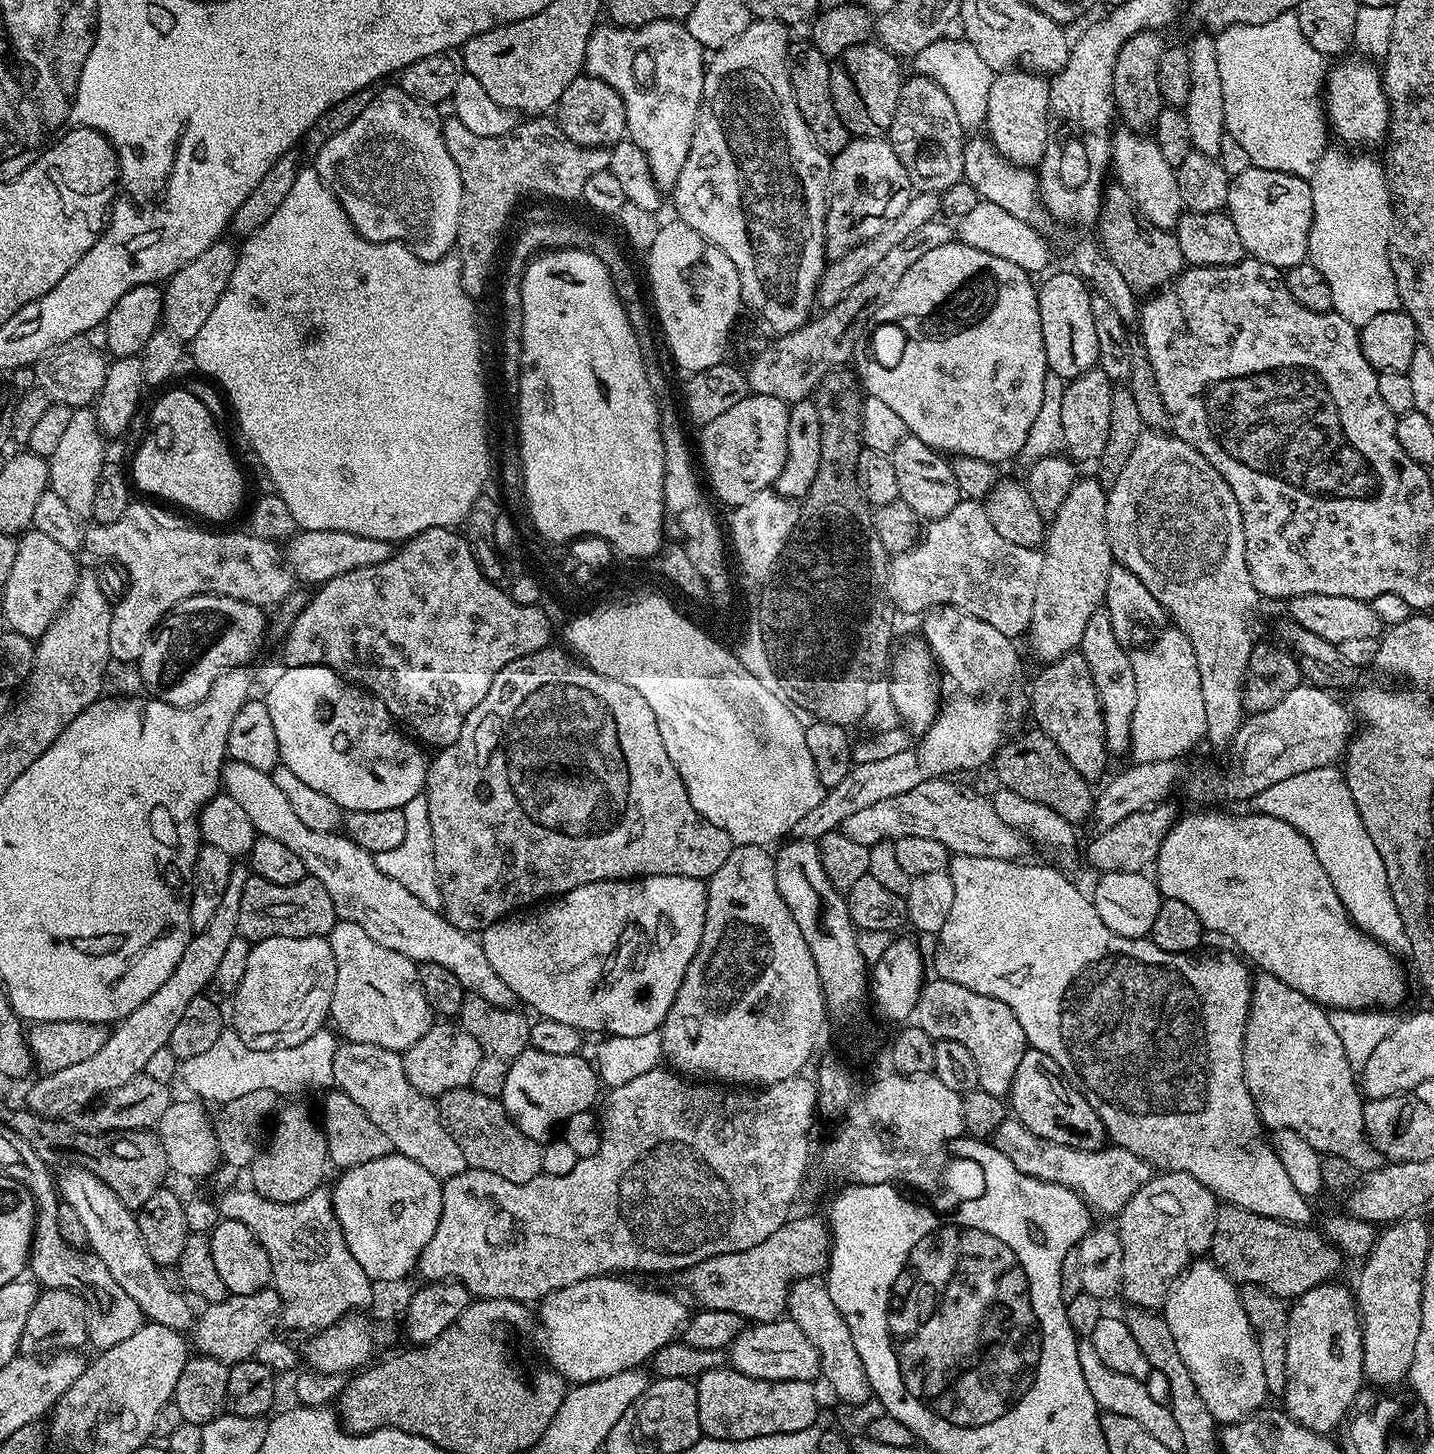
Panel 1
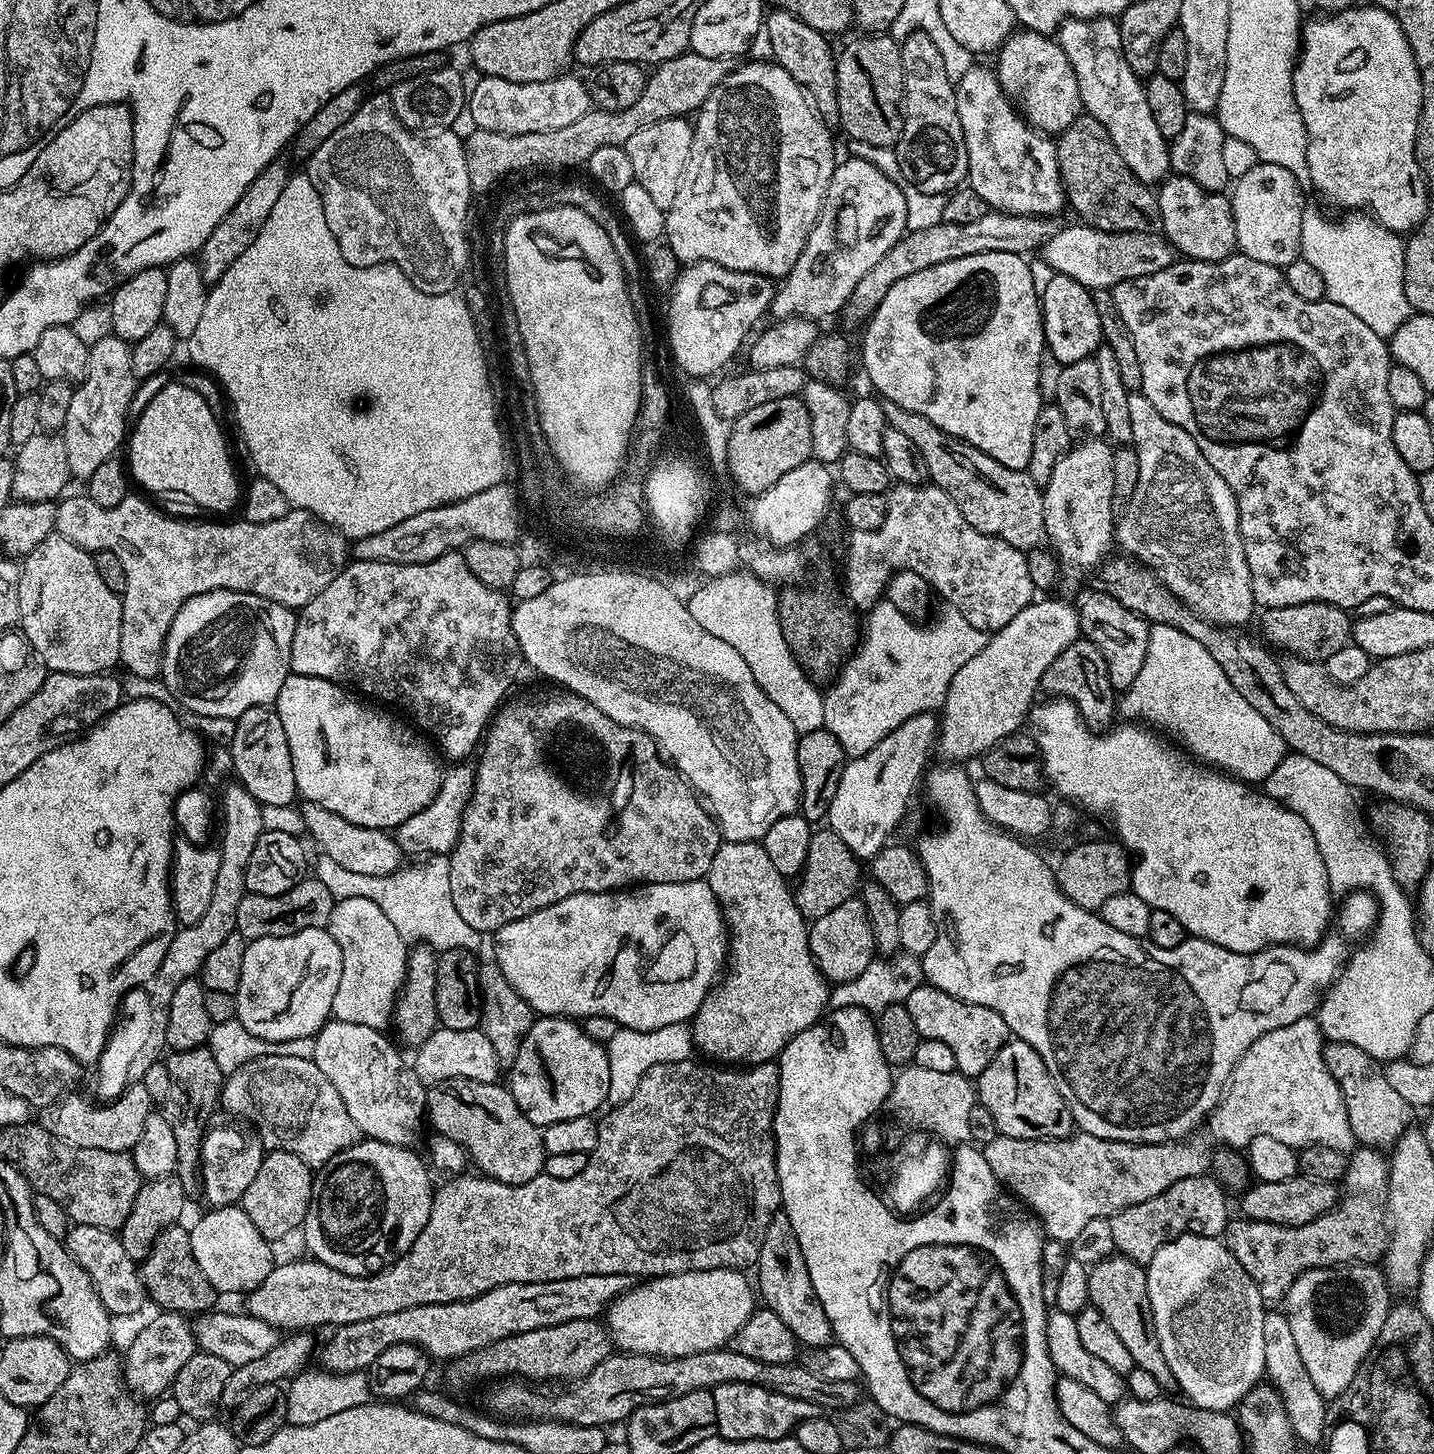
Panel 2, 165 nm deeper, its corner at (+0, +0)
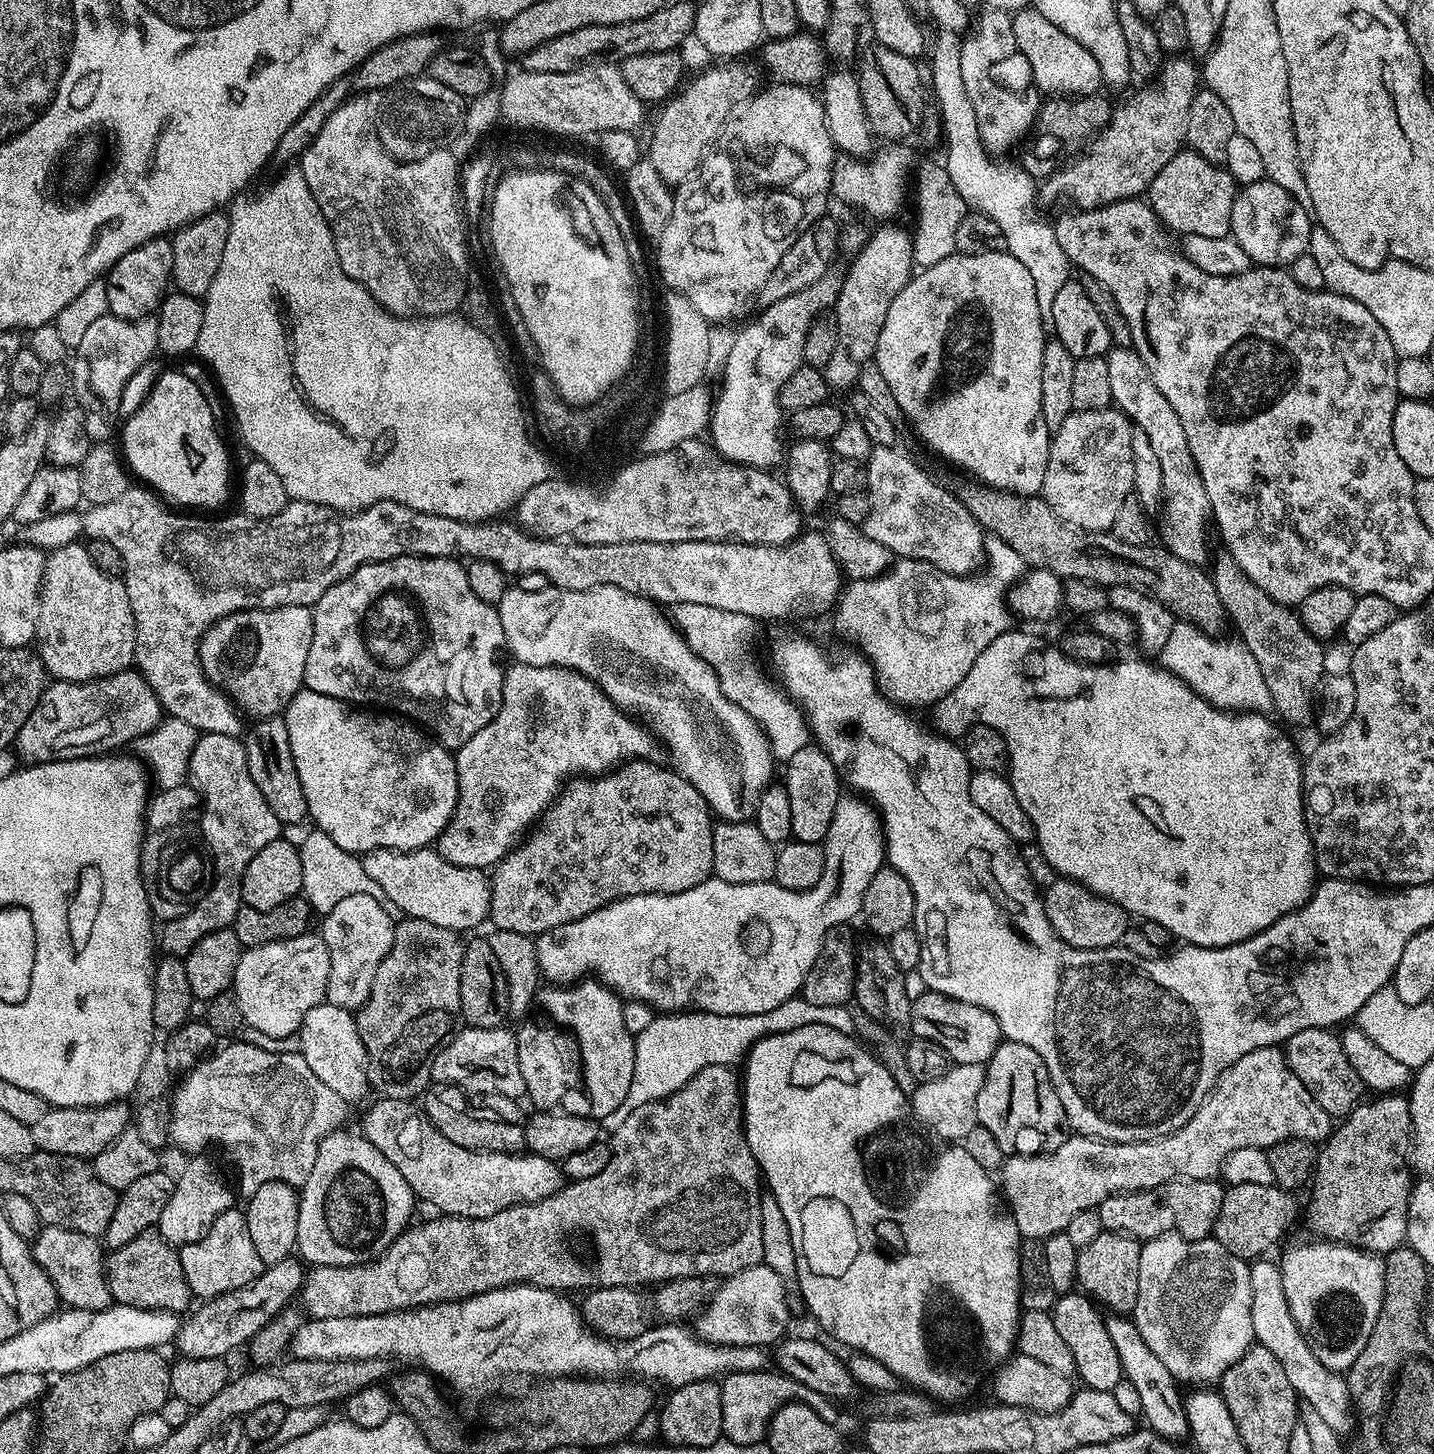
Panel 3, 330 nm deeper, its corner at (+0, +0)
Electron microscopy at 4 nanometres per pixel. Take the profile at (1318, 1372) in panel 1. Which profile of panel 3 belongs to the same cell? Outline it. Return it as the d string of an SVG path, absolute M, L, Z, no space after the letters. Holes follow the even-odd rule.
M1323 1238L1317 1244L1288 1248L1278 1263L1286 1306L1306 1338L1314 1358L1330 1370L1347 1373L1358 1354L1366 1350L1370 1334L1378 1322L1384 1301L1384 1261L1375 1252L1365 1252L1351 1244L1337 1244Z

